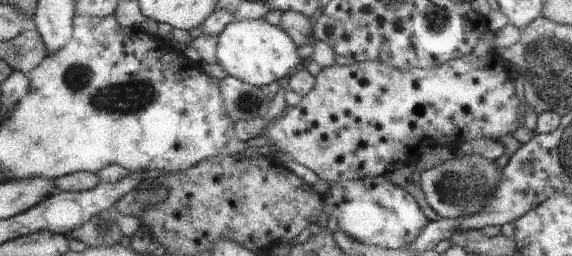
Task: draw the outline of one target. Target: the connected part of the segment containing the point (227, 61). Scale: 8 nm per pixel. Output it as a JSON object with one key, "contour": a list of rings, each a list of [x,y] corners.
{"contour":[[[261,18],[235,19],[227,24],[218,35],[216,56],[229,76],[258,88],[267,87],[269,83],[289,75],[301,63],[295,42],[287,32],[281,26],[274,26]]]}

